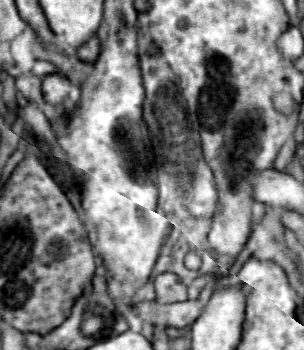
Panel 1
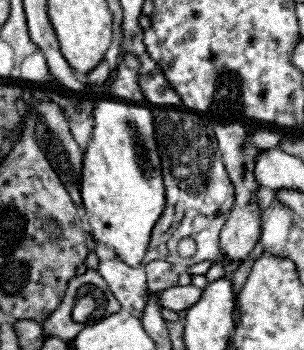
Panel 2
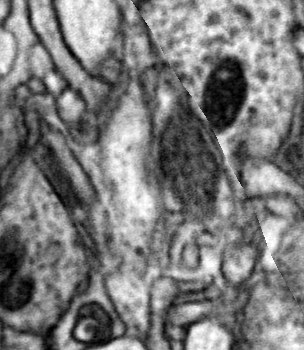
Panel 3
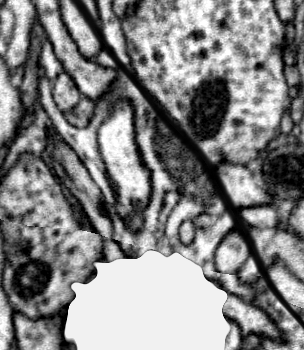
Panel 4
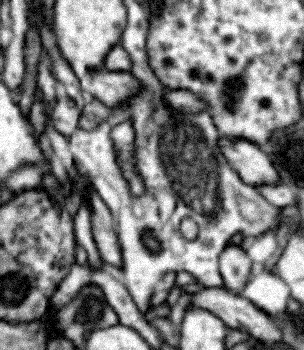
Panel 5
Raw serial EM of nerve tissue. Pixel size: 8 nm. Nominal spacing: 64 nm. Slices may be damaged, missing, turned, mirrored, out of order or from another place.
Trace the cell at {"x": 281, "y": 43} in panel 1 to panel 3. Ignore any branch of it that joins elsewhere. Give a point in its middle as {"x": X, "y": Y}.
{"x": 303, "y": 44}

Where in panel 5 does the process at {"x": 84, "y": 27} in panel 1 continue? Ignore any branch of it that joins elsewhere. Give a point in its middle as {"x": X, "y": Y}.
{"x": 87, "y": 24}

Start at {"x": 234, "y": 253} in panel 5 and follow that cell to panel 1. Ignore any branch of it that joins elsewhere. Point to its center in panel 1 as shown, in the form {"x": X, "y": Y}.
{"x": 217, "y": 18}

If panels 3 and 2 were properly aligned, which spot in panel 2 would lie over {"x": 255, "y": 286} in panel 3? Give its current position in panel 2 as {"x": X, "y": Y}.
{"x": 254, "y": 269}

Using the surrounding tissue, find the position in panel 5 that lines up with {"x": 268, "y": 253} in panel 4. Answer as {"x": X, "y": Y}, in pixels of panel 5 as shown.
{"x": 290, "y": 239}

